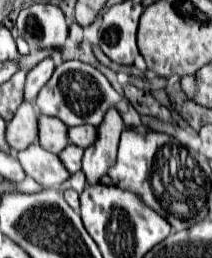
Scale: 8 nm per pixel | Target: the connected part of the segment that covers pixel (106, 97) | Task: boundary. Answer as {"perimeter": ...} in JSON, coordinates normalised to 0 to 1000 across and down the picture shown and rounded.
{"perimeter":[[[373,233],[288,240],[259,264],[241,310],[203,333],[203,349],[175,372],[184,434],[203,434],[222,450],[259,450],[288,473],[307,473],[316,488],[382,488],[382,481],[458,488],[467,465],[486,465],[486,434],[505,434],[505,419],[524,419],[524,403],[542,403],[542,419],[561,419],[590,481],[627,481],[656,512],[708,508],[689,465],[646,442],[646,426],[608,403],[608,388],[590,372],[571,372],[561,357],[542,357],[533,333],[514,326],[514,310],[448,256],[373,240]]]}

